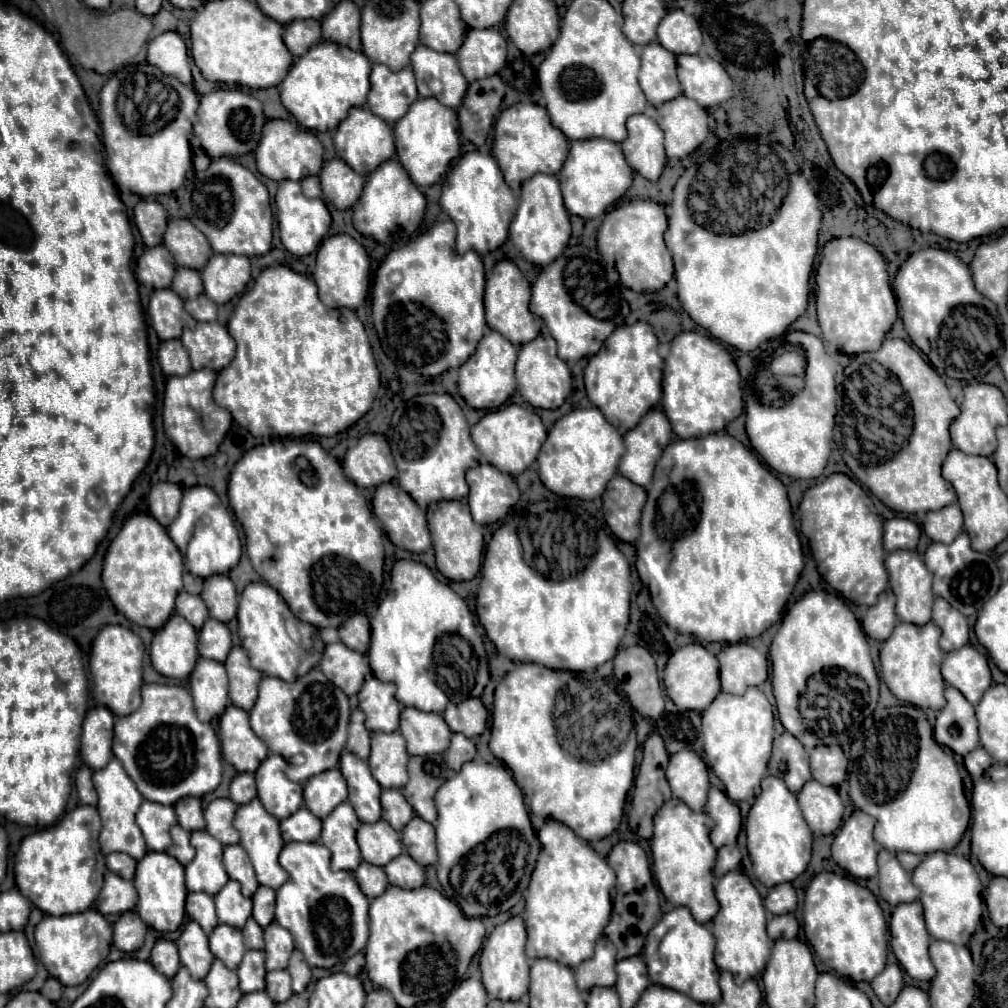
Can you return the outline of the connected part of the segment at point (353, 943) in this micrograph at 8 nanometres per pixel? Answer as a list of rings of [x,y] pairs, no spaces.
[[[287,843],[279,855],[279,863],[291,877],[277,889],[275,921],[291,931],[295,947],[301,949],[305,961],[309,961],[311,967],[329,969],[359,953],[369,937],[369,923],[367,923],[369,899],[361,893],[361,889],[357,889],[357,881],[353,881],[353,875],[345,871],[331,871],[329,849],[325,849],[321,843]]]

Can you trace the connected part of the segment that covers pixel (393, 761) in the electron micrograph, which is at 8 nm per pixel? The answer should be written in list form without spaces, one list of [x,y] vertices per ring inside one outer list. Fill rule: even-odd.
[[[399,731],[373,733],[369,767],[383,789],[401,789],[407,781],[409,753]]]

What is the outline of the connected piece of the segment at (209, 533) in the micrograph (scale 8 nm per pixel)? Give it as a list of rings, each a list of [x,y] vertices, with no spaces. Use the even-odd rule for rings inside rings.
[[[191,487],[185,489],[181,511],[177,519],[167,527],[169,537],[181,549],[185,557],[185,567],[197,577],[209,577],[213,573],[227,573],[231,567],[237,565],[241,557],[241,539],[233,525],[229,511],[223,507],[221,499],[209,487]],[[187,541],[187,553],[185,553]]]

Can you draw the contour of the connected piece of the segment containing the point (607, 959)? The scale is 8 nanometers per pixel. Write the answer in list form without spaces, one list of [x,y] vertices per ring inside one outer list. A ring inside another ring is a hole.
[[[601,937],[595,945],[595,955],[575,969],[579,991],[589,991],[595,985],[613,987],[617,981],[615,963],[615,945],[607,937]]]

